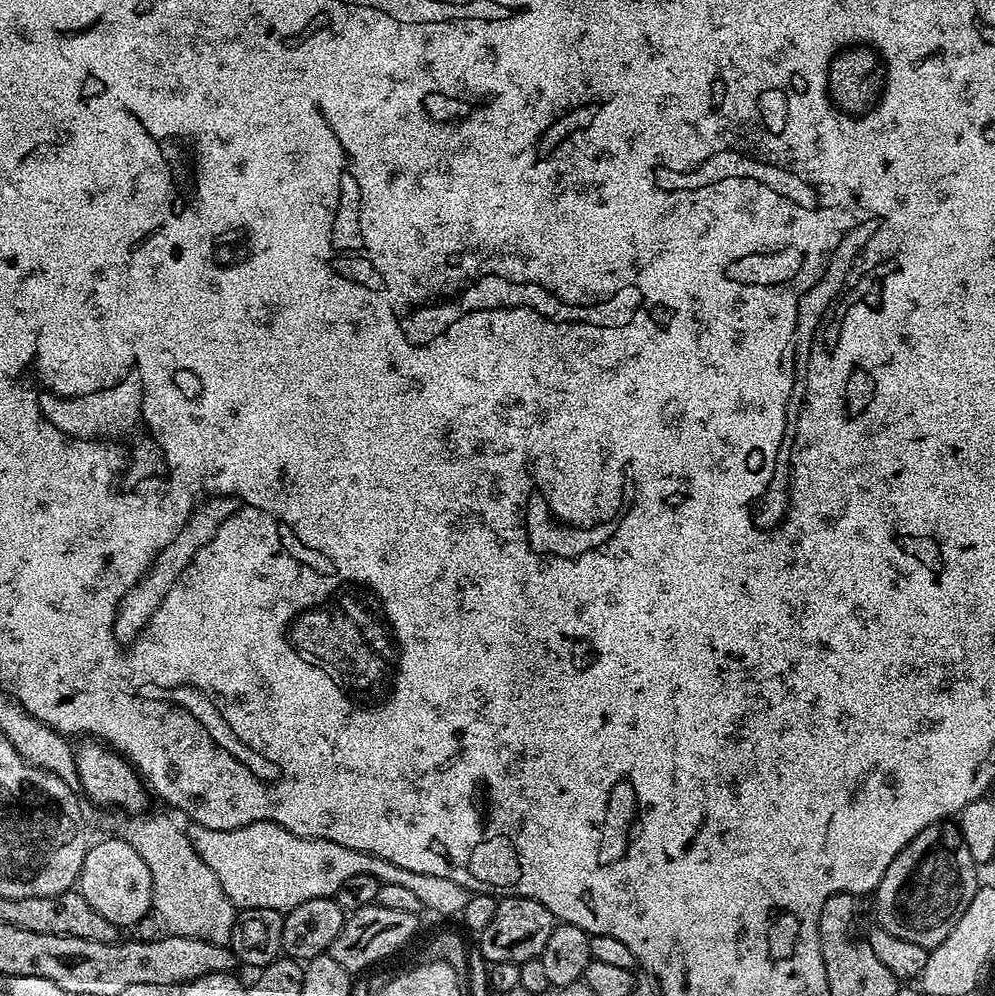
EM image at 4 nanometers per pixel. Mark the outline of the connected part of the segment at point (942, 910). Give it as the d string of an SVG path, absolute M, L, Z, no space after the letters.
M952 822L932 824L918 834L890 862L882 882L876 888L876 916L879 927L906 938L906 942L918 942L929 950L937 948L954 930L954 922L962 918L970 898L978 887L978 866L966 850L959 827Z

